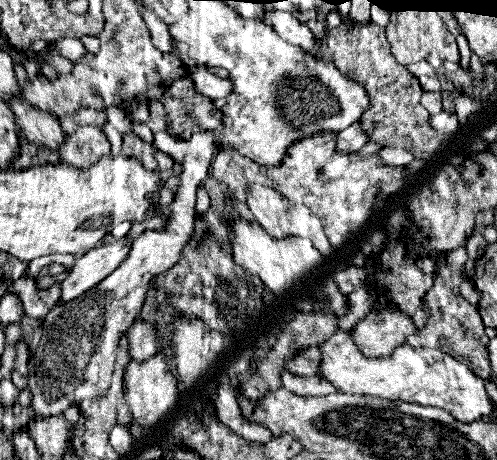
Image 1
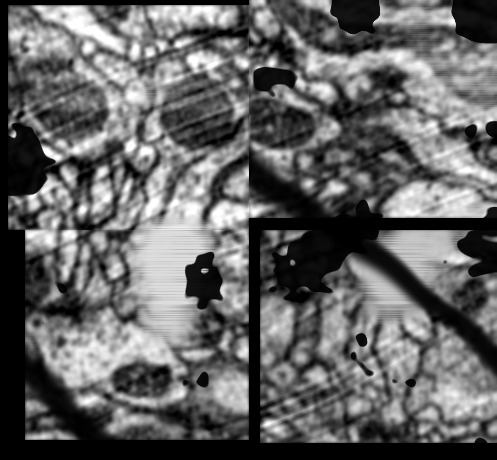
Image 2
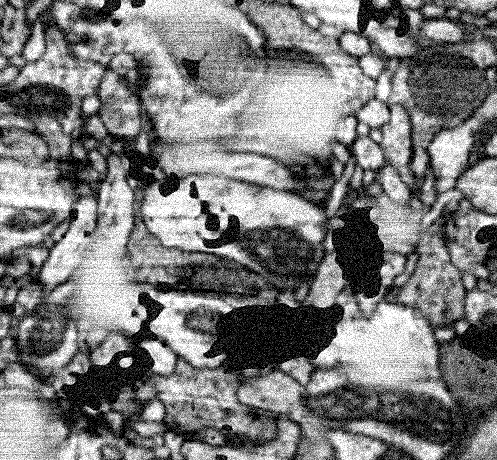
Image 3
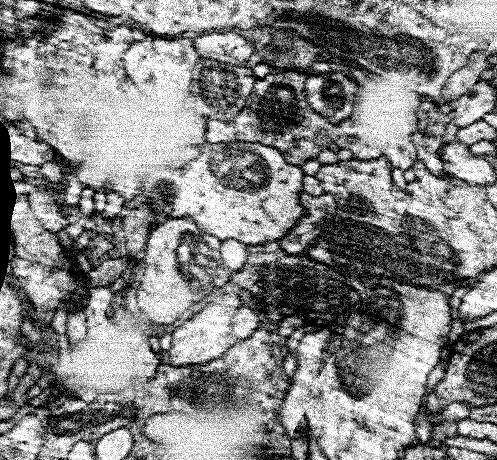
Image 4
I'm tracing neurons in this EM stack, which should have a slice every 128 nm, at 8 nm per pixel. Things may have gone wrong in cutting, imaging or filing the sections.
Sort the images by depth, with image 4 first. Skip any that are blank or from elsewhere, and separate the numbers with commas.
4, 1, 3, 2

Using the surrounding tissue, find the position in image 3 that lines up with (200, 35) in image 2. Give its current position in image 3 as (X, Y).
(447, 6)

